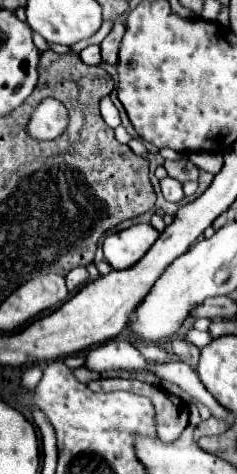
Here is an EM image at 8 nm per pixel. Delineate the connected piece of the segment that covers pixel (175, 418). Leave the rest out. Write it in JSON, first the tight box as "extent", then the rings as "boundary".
{"extent":[87,378,189,442],"boundary":[[[101,378],[87,384],[93,392],[115,392],[115,390],[129,390],[141,396],[147,396],[155,406],[155,420],[157,420],[157,438],[163,442],[173,442],[185,430],[189,422],[189,406],[179,396],[171,392],[163,392],[157,386],[139,382],[139,380],[123,380],[123,378]]]}

